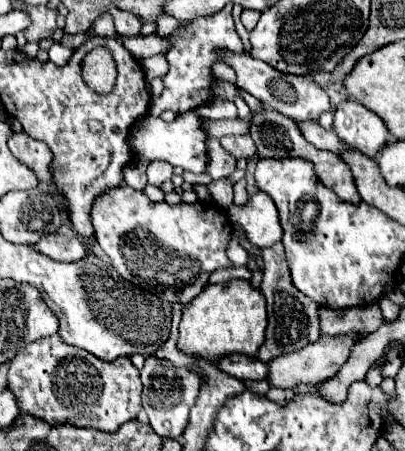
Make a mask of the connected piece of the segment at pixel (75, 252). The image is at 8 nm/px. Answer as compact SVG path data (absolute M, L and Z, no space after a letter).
M69 225L59 227L53 235L39 239L35 245L31 245L35 251L63 263L79 261L85 257L85 247L79 243L75 231Z

